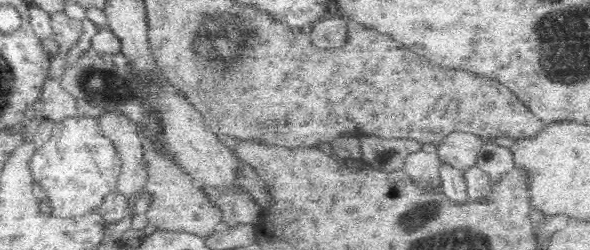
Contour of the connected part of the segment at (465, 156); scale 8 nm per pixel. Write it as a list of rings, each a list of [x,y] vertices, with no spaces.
[[[465,131],[450,132],[439,144],[436,153],[445,161],[464,171],[476,164],[478,154],[487,139]]]

